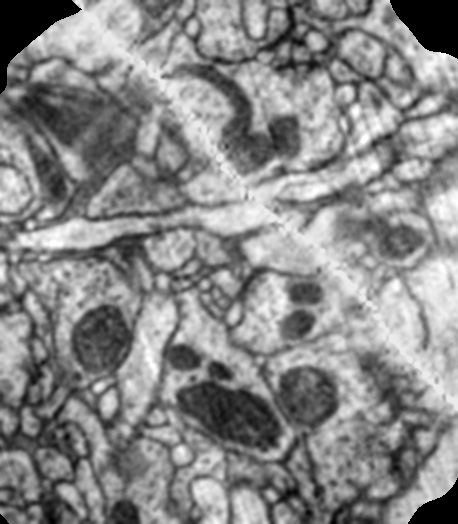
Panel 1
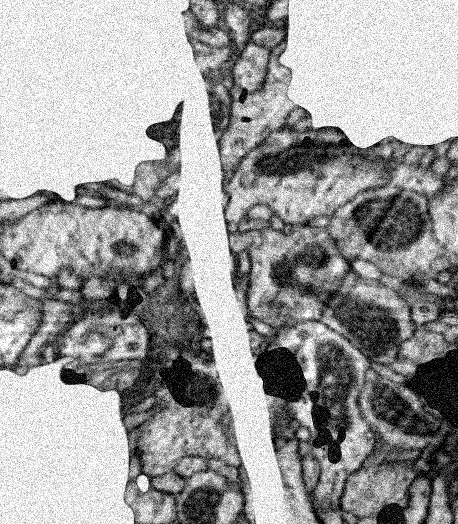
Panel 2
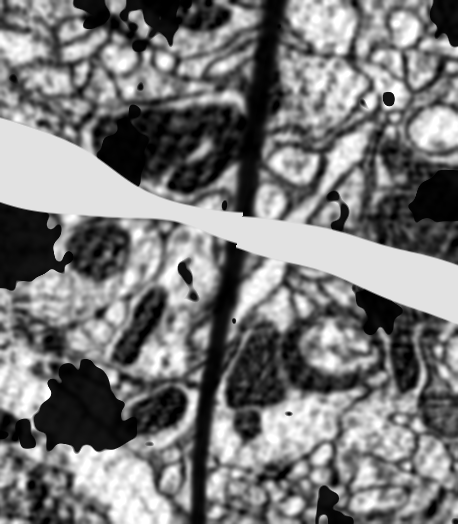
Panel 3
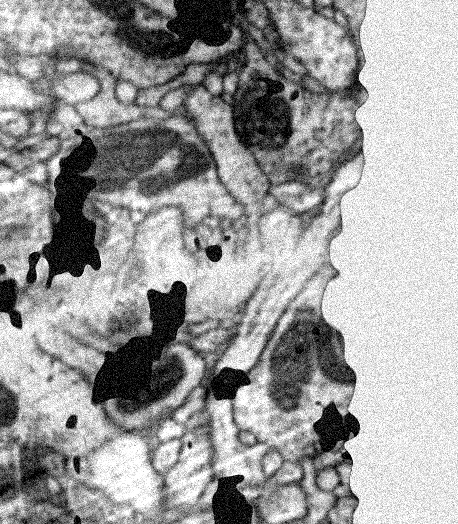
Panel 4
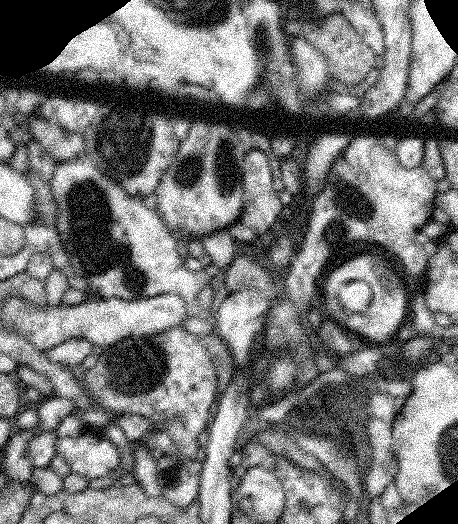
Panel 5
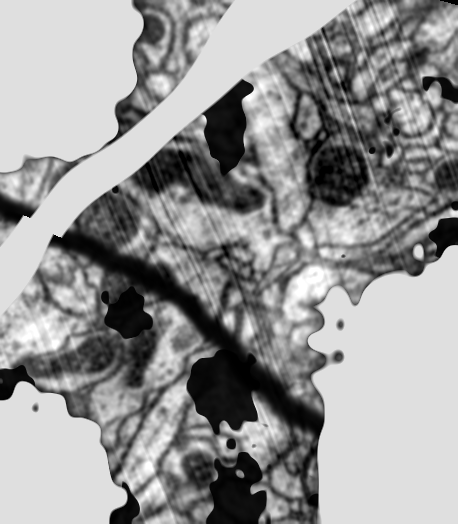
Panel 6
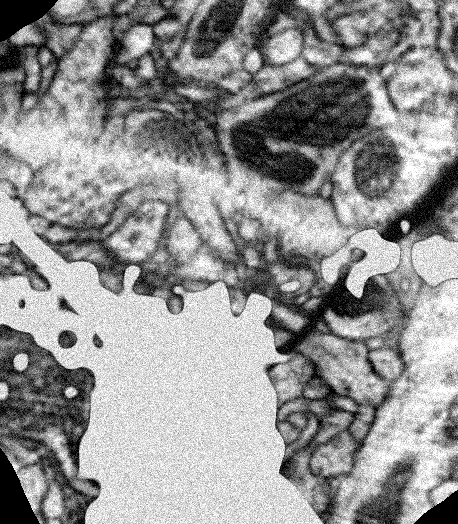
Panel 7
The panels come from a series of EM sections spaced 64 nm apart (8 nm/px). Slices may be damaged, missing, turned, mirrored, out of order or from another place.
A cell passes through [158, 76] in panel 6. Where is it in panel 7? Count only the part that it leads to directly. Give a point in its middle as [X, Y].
[253, 62]

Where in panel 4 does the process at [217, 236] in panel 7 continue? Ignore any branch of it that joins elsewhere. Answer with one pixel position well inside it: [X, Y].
[214, 120]

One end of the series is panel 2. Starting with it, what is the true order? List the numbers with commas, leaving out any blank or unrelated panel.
2, 6, 5, 1, 4, 3, 7

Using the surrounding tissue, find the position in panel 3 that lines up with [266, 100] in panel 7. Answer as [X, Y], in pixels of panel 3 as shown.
[176, 103]

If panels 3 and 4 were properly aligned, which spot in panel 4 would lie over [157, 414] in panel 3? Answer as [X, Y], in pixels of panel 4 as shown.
[157, 386]

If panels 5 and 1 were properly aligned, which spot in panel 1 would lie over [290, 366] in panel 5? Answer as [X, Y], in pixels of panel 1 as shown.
[133, 187]

